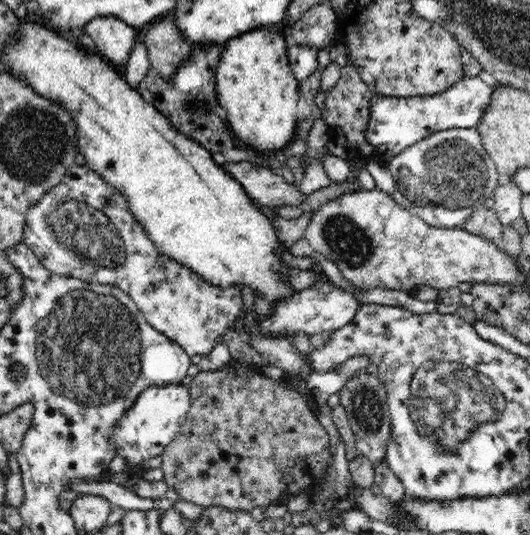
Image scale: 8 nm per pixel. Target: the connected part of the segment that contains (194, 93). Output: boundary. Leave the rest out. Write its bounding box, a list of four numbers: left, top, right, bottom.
[136,46,236,154]

